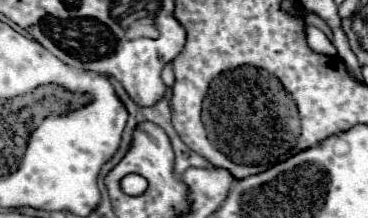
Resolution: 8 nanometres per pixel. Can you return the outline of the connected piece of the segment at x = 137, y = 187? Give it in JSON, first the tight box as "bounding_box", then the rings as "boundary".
{"bounding_box":[122,174,148,196],"boundary":[[[128,174],[128,176],[122,180],[122,190],[124,190],[126,194],[130,194],[130,196],[138,196],[138,194],[142,194],[146,188],[148,188],[148,182],[146,182],[142,176],[138,176],[138,174]]]}

